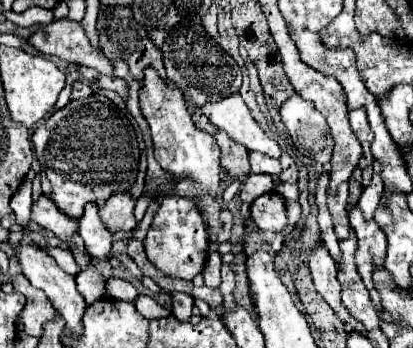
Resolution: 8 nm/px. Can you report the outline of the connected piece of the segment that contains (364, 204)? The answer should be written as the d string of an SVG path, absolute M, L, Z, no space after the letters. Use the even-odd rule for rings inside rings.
M375 161L373 163L373 181L371 181L369 187L363 189L363 193L361 193L359 201L357 201L357 207L361 209L361 213L363 213L363 217L367 221L373 219L373 213L375 213L379 201L381 201L381 195L383 195L383 179L381 179L379 163Z

